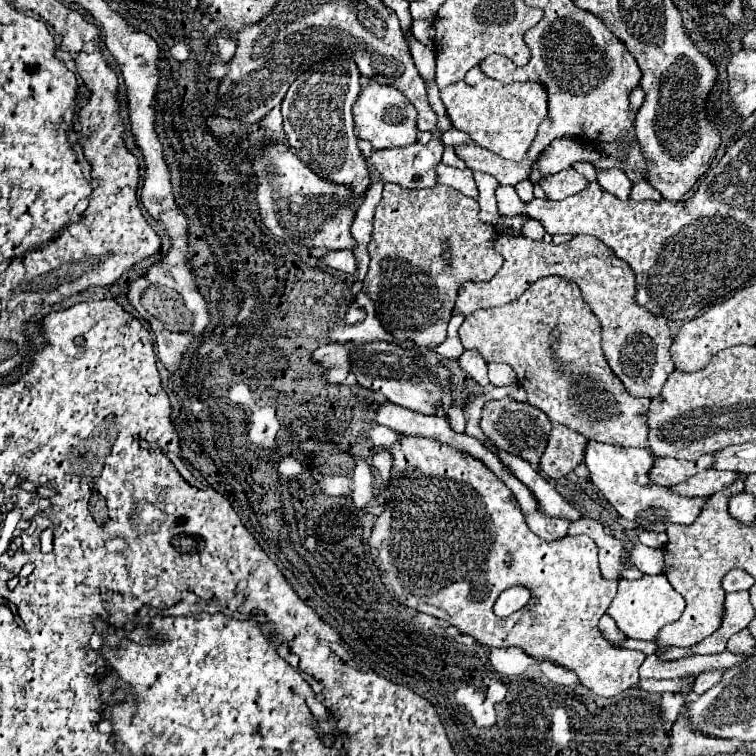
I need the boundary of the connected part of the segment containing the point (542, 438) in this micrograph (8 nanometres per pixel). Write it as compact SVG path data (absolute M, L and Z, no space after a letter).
M503 398L503 400L491 400L483 406L481 430L499 450L509 452L513 456L519 456L531 464L537 464L545 446L547 446L551 422L543 412L539 412L539 408L535 408L531 404Z

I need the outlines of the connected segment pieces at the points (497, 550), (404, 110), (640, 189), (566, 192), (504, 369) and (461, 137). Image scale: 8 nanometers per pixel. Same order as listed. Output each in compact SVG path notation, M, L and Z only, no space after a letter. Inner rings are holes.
M401 434L389 452L393 466L387 488L391 494L385 502L385 510L373 524L369 552L381 572L381 582L395 594L399 604L445 620L483 646L515 646L537 660L549 660L573 670L579 682L597 696L611 698L637 684L637 670L643 664L645 654L617 648L605 640L597 628L599 618L617 594L617 580L605 580L601 576L597 546L591 538L565 536L557 542L537 538L529 530L519 504L501 478L497 478L483 462L471 458L471 454L463 454L449 444ZM507 552L513 554L511 566L503 562ZM515 584L531 590L529 604L509 618L497 618L493 614L495 600L502 591Z
M369 82L367 86L363 86L353 106L353 118L357 138L369 140L373 148L401 148L417 142L417 130L415 130L417 112L413 104L399 90L391 86L383 86L379 82Z
M641 180L639 184L633 186L633 196L631 196L635 202L643 202L643 200L655 200L655 202L661 202L663 196L659 192L655 192L655 188L647 182L647 180Z
M565 168L553 178L547 176L545 182L541 182L541 188L547 192L551 200L563 200L571 194L577 194L579 190L585 190L587 180L581 174L577 174L573 168Z
M489 363L488 378L495 386L506 386L517 383L517 377L513 368L503 363Z
M451 128L451 130L447 130L447 132L441 136L441 142L443 142L445 146L457 146L457 144L473 142L473 140L469 138L469 134L465 134L465 132L459 132L459 130Z

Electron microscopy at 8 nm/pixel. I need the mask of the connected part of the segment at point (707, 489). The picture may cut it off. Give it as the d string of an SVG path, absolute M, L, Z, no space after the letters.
M703 470L691 478L687 478L687 482L679 482L675 486L669 486L671 492L679 494L679 496L687 496L687 498L695 498L695 496L713 496L715 492L725 490L739 474L735 472L719 472L719 470Z

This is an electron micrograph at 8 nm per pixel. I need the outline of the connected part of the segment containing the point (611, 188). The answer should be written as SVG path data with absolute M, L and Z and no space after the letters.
M595 170L595 172L597 172L599 186L603 186L603 190L615 194L619 200L627 200L629 198L631 182L621 170Z

